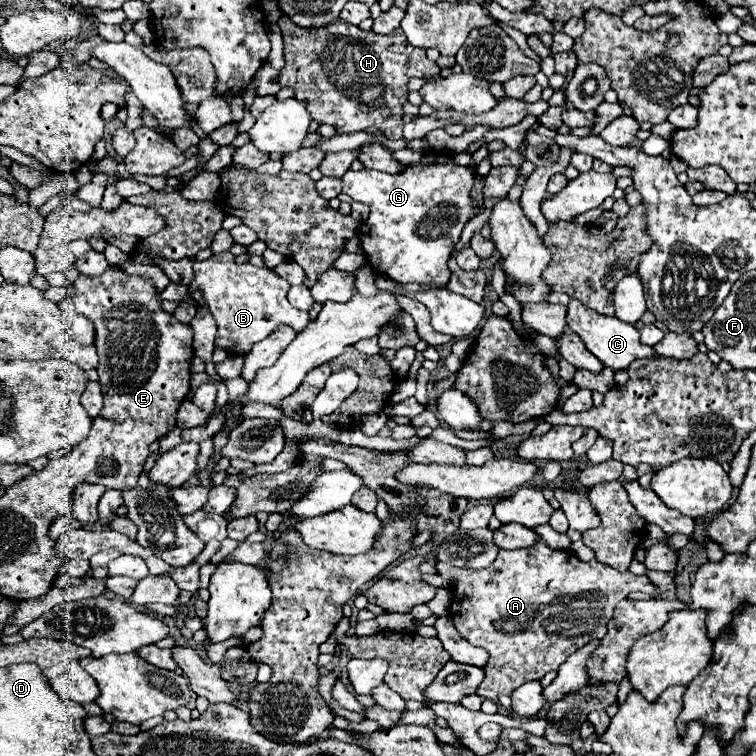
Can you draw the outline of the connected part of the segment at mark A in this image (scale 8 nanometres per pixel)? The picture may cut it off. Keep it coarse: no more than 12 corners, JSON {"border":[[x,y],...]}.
{"border":[[543,540],[483,570],[436,563],[477,694],[541,680],[607,634],[647,576]]}

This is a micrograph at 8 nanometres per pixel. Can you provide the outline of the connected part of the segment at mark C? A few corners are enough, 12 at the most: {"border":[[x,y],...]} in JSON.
{"border":[[579,300],[567,324],[603,366],[625,370],[655,358],[639,328],[597,314]]}

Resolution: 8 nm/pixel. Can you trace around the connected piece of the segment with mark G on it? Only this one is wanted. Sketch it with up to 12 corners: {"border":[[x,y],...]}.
{"border":[[443,152],[349,170],[377,274],[447,286],[477,168]]}

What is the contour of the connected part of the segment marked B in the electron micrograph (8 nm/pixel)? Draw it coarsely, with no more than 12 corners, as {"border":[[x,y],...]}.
{"border":[[225,250],[193,262],[215,346],[245,356],[277,326],[303,330],[289,284]]}

